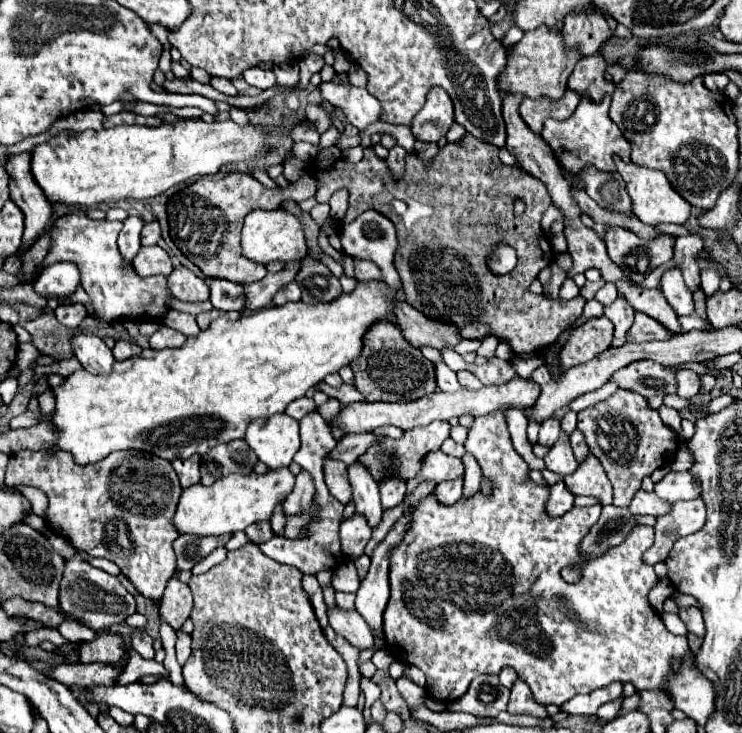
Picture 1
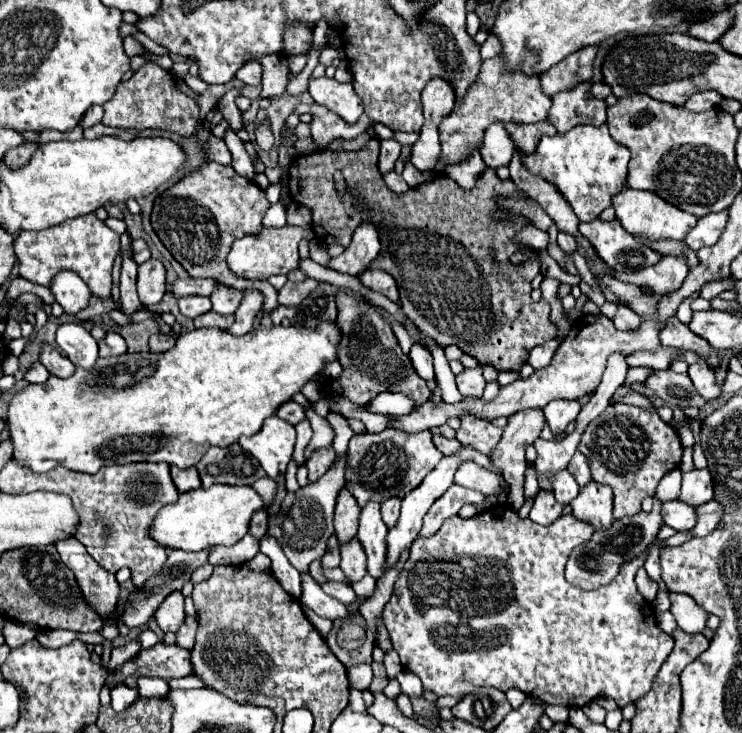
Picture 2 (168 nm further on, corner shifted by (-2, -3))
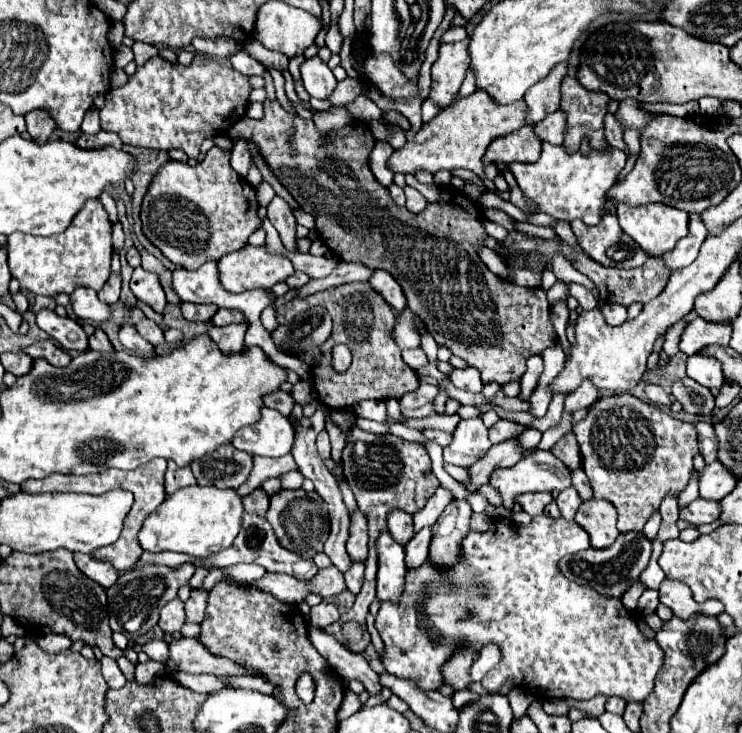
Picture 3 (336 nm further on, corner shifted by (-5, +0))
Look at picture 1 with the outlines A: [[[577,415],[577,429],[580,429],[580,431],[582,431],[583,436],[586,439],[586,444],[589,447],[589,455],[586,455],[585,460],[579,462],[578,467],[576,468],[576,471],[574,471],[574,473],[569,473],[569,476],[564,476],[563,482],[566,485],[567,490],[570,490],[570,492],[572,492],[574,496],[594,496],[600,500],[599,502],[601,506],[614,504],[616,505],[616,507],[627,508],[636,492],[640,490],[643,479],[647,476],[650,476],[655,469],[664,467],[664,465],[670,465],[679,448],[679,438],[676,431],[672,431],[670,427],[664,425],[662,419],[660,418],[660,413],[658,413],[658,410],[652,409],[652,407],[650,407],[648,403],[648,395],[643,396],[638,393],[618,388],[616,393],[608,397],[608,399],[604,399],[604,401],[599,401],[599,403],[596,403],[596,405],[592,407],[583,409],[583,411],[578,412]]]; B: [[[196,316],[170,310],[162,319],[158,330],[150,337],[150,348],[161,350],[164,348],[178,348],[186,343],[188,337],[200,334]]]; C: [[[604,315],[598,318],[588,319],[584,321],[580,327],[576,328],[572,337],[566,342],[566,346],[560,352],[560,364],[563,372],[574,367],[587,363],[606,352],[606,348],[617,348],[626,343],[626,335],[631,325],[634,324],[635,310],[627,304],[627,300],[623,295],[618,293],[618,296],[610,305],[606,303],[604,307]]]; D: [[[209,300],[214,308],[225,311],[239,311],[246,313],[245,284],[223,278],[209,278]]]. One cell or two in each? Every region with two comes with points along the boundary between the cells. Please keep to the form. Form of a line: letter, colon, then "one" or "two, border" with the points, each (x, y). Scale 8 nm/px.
A: two, border (589, 453), (591, 452), (597, 458), (611, 484), (613, 503)
B: two, border (161, 324), (167, 324), (187, 337)
C: two, border (603, 316), (613, 324), (614, 332), (610, 341), (611, 347)
D: one

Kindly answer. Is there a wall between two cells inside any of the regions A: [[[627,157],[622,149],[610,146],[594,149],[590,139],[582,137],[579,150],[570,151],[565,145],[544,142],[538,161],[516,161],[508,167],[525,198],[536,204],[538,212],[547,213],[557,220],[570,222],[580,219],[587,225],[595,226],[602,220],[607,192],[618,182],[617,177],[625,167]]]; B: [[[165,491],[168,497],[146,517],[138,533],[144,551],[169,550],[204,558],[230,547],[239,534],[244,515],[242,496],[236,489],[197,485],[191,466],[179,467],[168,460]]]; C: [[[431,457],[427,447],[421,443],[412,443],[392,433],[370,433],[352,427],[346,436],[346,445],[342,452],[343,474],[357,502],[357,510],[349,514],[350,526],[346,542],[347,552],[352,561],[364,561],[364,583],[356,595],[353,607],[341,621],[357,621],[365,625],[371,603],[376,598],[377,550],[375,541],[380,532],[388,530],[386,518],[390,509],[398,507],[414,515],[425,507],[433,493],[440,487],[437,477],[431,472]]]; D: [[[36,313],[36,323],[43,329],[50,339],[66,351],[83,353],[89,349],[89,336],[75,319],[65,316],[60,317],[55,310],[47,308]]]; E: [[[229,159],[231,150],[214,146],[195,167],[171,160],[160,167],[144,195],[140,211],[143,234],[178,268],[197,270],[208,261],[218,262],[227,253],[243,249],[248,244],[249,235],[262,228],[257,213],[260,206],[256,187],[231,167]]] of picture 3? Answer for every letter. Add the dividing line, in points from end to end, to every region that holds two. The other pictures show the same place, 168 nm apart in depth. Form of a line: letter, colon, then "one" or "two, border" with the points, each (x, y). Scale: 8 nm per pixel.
A: one
B: two, border (196, 484), (182, 486), (168, 495)
C: two, border (358, 507), (358, 510), (367, 521), (368, 541), (365, 561)
D: one
E: one

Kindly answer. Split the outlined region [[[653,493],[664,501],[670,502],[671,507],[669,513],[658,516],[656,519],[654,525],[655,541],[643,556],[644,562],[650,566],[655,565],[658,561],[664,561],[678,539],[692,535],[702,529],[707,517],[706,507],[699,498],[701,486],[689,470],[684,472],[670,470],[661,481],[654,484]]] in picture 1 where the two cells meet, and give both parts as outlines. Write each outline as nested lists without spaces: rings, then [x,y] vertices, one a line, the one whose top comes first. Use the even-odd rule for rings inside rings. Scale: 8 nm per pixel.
[[[670,470],[661,481],[654,484],[653,493],[672,504],[675,501],[699,498],[701,486],[689,470],[684,472]]]
[[[701,498],[672,503],[669,513],[656,519],[655,541],[644,554],[644,562],[653,566],[658,561],[664,561],[678,539],[692,535],[704,527],[706,517],[706,507]]]

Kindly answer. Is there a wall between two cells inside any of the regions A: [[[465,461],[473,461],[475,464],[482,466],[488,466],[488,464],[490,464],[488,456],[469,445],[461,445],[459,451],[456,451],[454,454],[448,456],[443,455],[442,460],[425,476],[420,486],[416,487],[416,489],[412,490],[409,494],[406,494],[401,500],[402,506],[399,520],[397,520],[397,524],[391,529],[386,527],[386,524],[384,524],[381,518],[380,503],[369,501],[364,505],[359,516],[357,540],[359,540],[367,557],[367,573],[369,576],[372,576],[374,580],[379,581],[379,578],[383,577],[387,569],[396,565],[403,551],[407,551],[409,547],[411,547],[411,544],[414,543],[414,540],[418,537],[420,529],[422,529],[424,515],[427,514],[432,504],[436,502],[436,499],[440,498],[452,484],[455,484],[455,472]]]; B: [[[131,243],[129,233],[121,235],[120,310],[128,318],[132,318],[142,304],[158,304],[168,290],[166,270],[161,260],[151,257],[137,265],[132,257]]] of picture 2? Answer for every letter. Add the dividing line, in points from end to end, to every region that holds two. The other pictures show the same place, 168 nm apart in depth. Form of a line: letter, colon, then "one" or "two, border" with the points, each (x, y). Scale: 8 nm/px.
A: two, border (389, 529), (386, 535), (387, 552), (384, 561), (386, 569)
B: two, border (137, 265), (136, 292), (138, 299), (142, 303)

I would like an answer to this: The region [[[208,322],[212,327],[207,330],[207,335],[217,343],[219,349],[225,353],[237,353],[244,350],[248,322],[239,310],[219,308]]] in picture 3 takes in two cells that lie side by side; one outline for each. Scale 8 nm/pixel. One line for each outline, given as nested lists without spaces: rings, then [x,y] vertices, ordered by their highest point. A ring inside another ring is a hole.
[[[219,308],[208,322],[213,326],[216,325],[217,327],[224,327],[231,325],[232,323],[246,322],[246,320],[239,310]]]
[[[248,322],[232,323],[224,327],[212,325],[207,335],[217,343],[219,349],[225,353],[237,353],[244,350],[244,339],[247,333]]]

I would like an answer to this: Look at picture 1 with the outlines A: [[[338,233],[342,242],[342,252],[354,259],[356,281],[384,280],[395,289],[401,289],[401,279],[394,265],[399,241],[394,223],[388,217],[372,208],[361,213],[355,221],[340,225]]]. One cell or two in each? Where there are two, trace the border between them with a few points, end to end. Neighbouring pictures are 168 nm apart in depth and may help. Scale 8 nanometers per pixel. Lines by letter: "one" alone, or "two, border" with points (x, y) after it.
A: two, border (353, 258), (371, 260), (380, 270), (382, 279)

